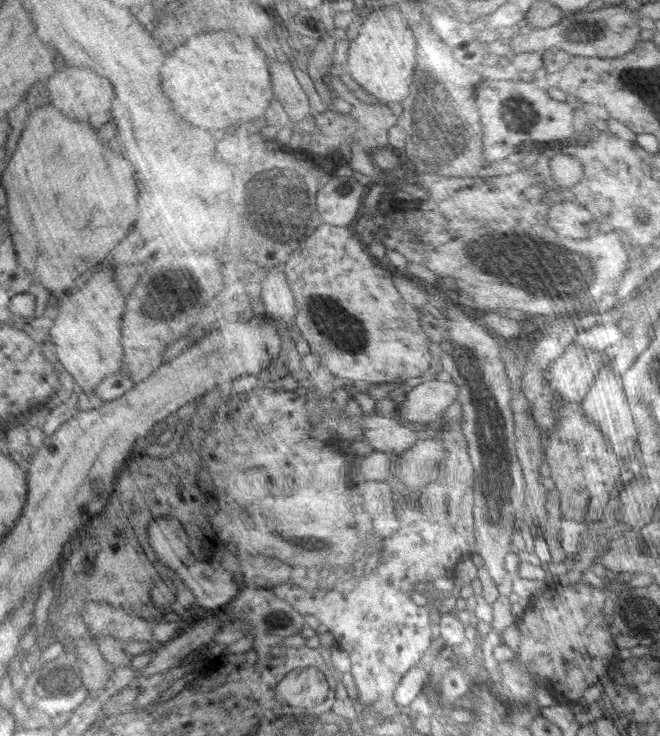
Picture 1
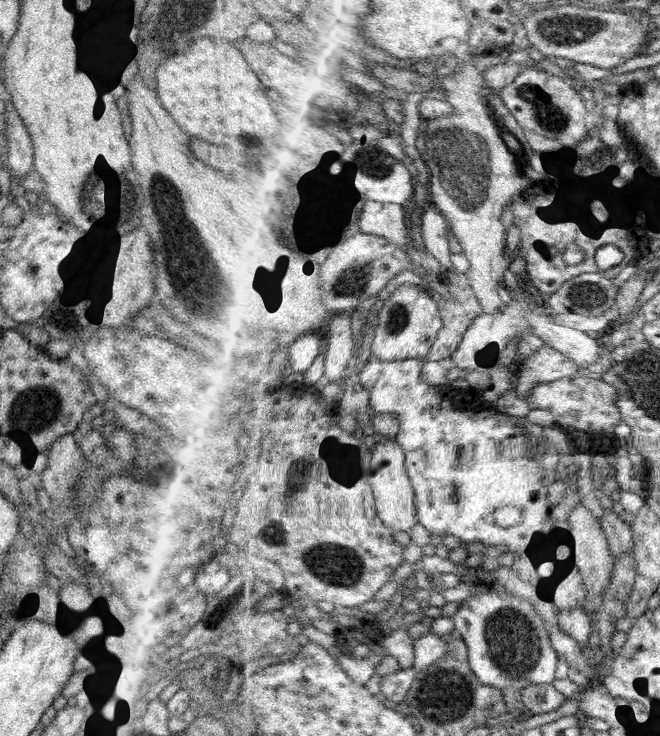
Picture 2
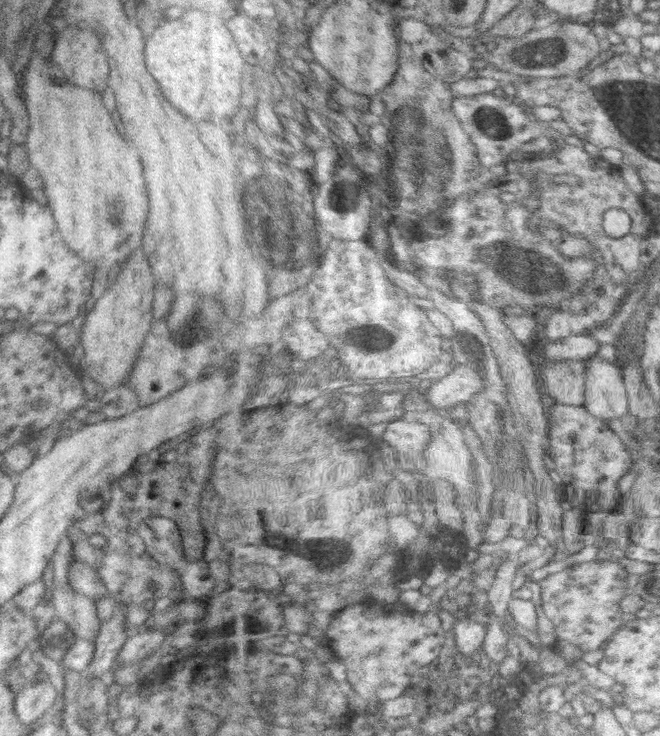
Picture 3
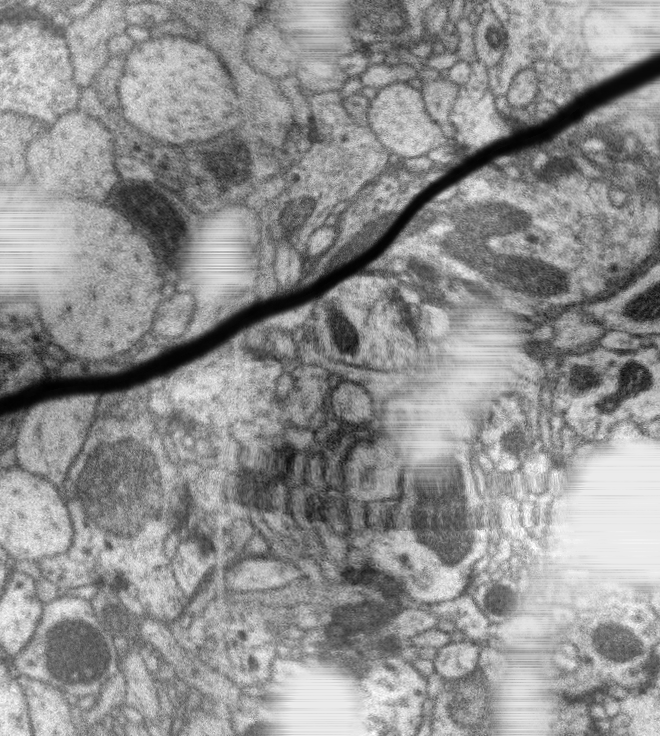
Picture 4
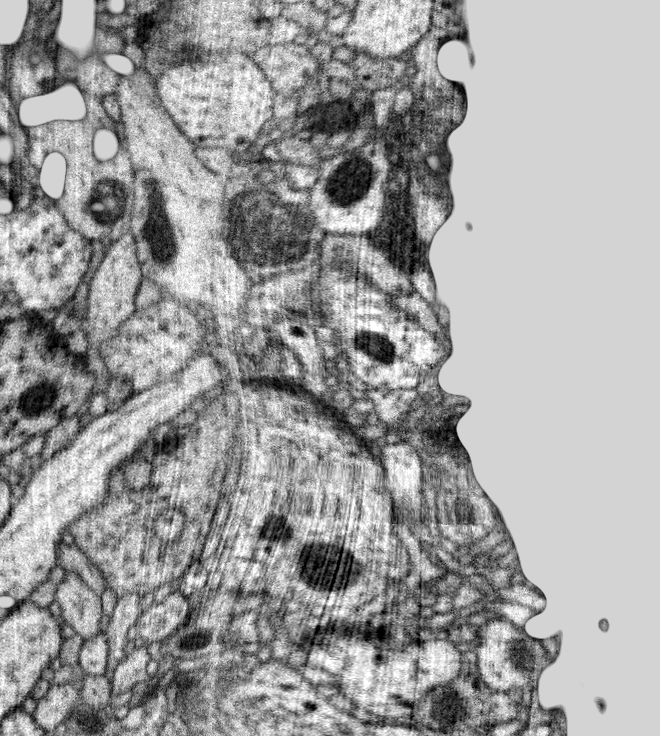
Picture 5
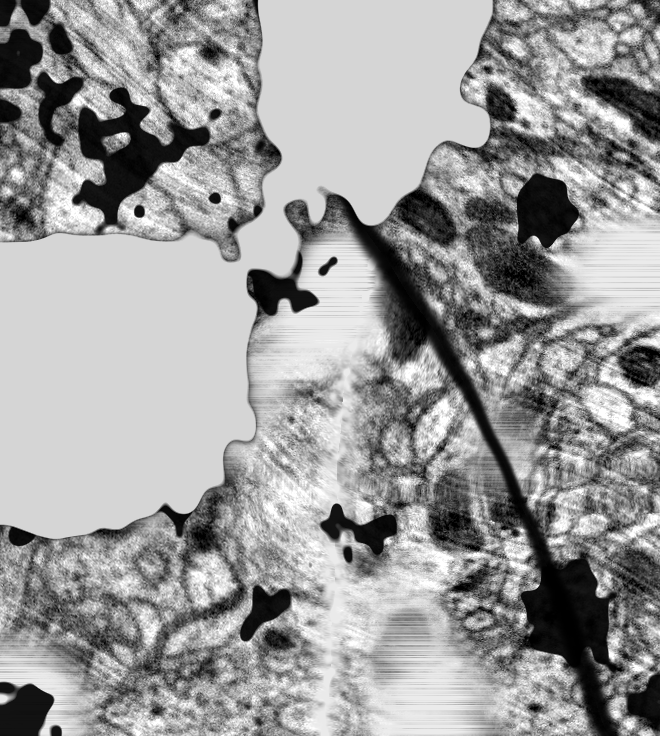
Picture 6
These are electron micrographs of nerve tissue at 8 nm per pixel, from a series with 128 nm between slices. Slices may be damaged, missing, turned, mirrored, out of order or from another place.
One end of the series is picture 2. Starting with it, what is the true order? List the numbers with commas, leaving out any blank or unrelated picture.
2, 5, 3, 1, 6, 4

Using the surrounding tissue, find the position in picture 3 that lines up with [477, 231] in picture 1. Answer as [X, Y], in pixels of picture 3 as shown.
[472, 237]

